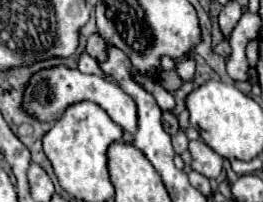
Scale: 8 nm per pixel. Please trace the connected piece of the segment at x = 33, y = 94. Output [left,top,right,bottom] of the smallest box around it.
[23,67,137,135]

